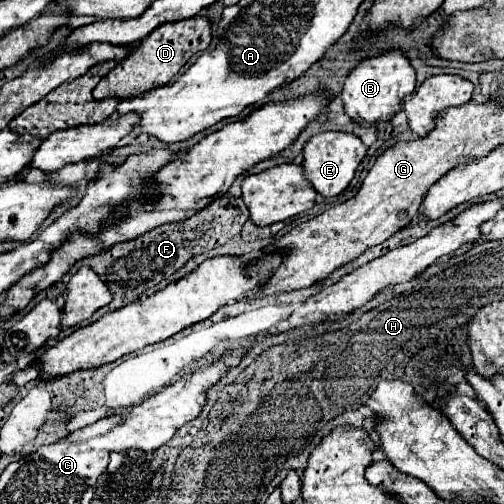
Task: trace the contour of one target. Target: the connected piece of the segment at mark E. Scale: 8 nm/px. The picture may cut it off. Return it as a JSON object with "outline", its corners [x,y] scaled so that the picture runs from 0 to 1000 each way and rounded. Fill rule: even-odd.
{"outline":[[[647,260],[623,268],[607,288],[603,288],[603,343],[611,363],[627,383],[639,391],[663,391],[675,387],[698,359],[706,331],[718,323],[726,312],[726,288],[698,264],[679,264],[679,260]]]}

